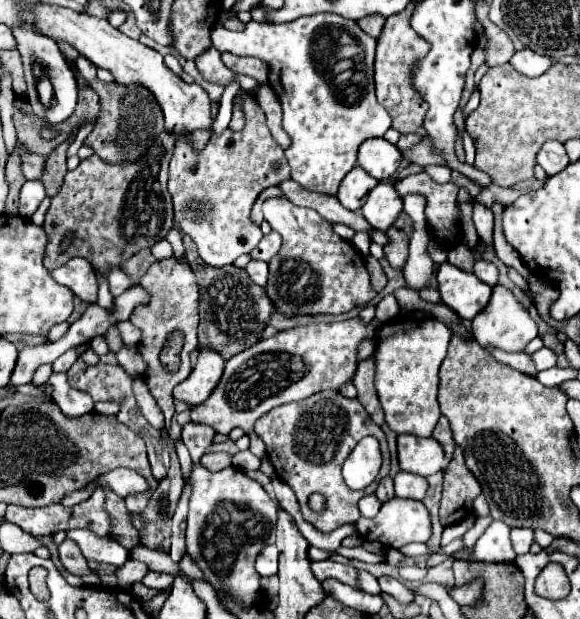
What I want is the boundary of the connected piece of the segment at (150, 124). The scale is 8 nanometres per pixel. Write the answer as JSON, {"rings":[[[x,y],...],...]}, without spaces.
{"rings":[[[76,58],[76,68],[84,76],[84,80],[96,90],[100,96],[100,118],[94,124],[92,134],[86,138],[86,144],[94,148],[94,152],[108,162],[124,162],[124,160],[138,160],[150,148],[152,140],[164,130],[164,114],[156,98],[148,88],[142,84],[106,84],[98,80],[96,76],[96,66],[84,58]]]}

